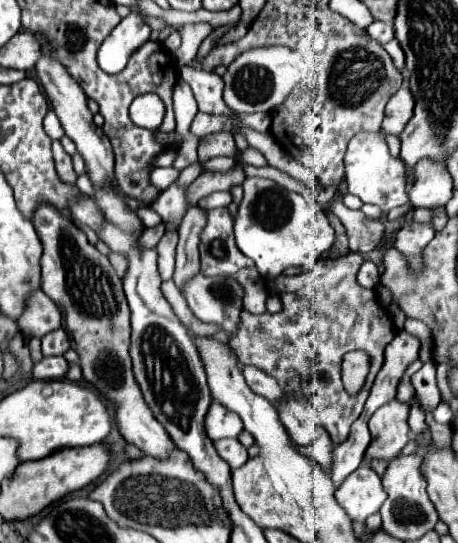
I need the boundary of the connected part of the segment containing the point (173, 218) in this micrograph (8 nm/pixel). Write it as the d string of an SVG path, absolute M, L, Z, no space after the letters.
M176 182L170 184L152 204L152 208L162 216L162 220L172 226L174 230L180 226L184 212L190 208L188 204L188 186L178 186Z

